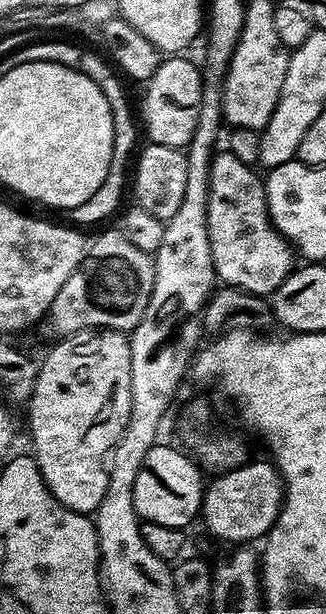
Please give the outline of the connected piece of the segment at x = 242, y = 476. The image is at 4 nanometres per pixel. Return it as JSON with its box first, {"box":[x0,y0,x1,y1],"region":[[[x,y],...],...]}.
{"box":[201,459,285,545],"region":[[[264,459],[256,463],[248,461],[237,469],[216,474],[212,478],[215,480],[206,484],[201,523],[207,526],[213,538],[231,543],[227,545],[251,545],[254,539],[262,540],[275,524],[283,507],[285,488],[274,462]]]}

